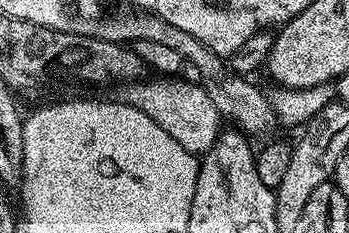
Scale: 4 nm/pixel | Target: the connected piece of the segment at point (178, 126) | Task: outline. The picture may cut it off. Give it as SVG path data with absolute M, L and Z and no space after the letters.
M168 78L160 82L164 84L137 82L123 85L122 92L125 100L123 103L142 110L146 118L162 126L162 130L166 130L166 134L170 134L170 138L174 138L174 142L178 142L178 146L182 146L187 152L196 154L209 152L222 131L220 111L207 87L180 79Z

